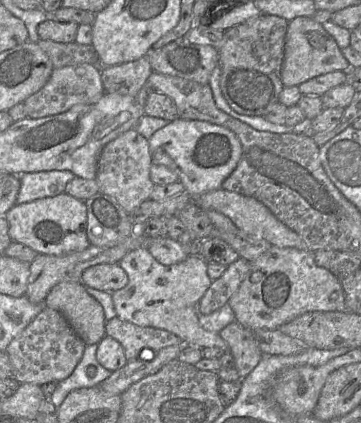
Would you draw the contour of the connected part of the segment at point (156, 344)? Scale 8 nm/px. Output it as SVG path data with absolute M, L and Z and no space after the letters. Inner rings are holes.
M117 315L106 321L105 329L107 336L123 346L127 361L139 358L143 349L150 349L151 351L147 351L149 355L155 355L162 348L182 343L182 340L170 331L139 326L124 321Z

